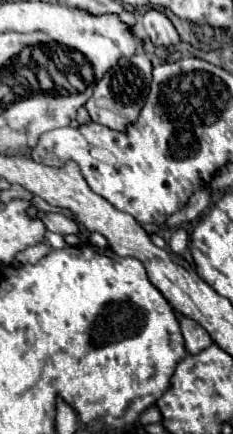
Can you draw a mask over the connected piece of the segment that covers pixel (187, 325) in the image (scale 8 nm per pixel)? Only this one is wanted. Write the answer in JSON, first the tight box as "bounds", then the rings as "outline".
{"bounds":[179,315,213,353],"outline":[[[179,315],[179,325],[181,325],[181,331],[183,331],[185,345],[187,345],[189,353],[199,353],[199,351],[213,345],[211,335],[197,321],[193,321],[185,315]]]}

